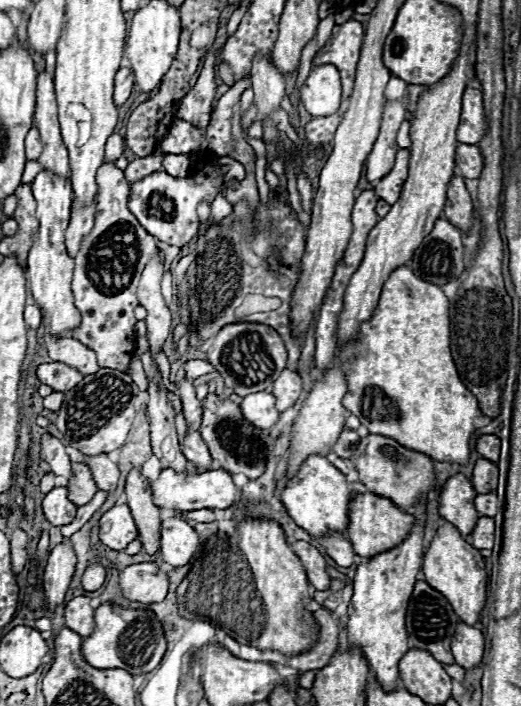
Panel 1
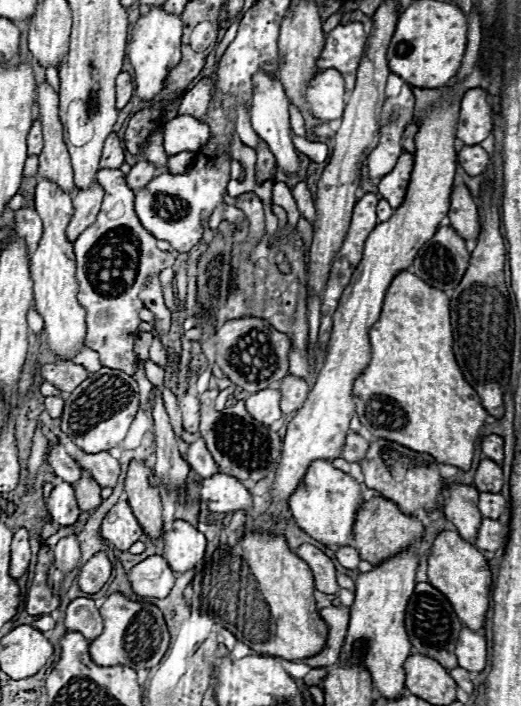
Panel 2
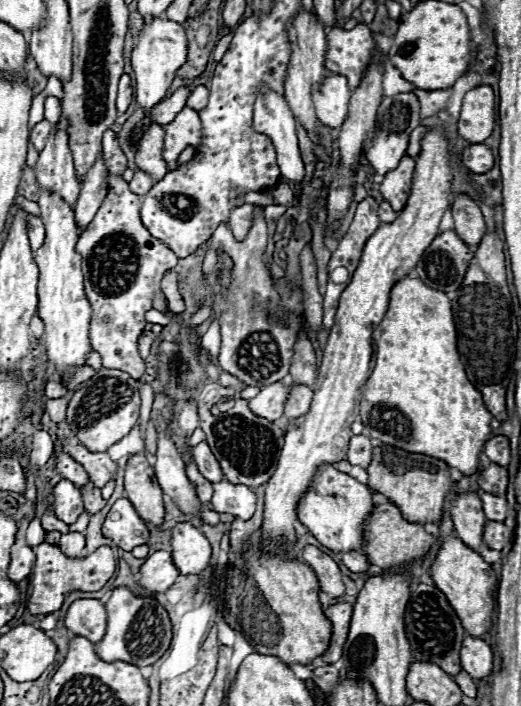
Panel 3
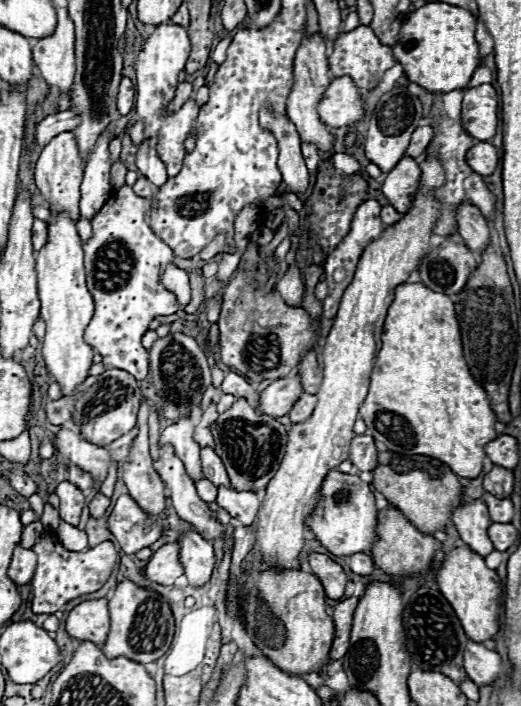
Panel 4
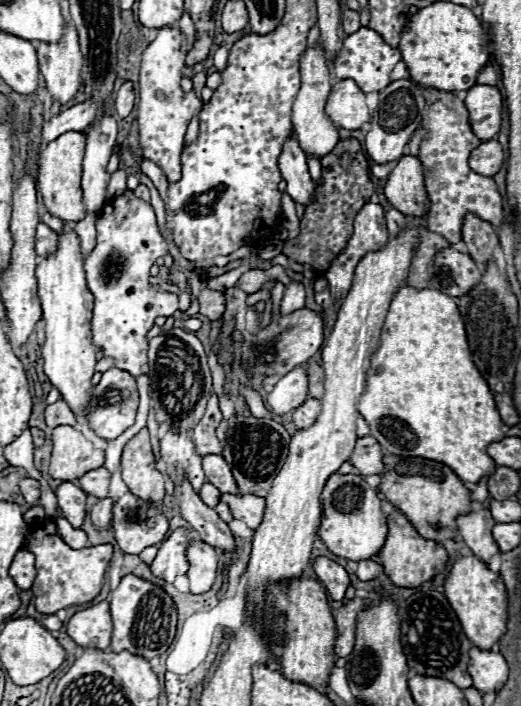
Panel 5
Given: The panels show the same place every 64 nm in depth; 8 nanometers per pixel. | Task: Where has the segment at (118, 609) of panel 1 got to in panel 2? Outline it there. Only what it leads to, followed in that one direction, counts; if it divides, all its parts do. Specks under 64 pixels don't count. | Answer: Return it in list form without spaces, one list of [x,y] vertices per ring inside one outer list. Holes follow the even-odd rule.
[[[120,592],[108,596],[106,604],[100,608],[104,618],[104,632],[100,638],[90,642],[90,656],[100,666],[132,666],[134,670],[140,668],[154,668],[168,650],[170,634],[164,620],[164,614],[148,602],[134,602]]]

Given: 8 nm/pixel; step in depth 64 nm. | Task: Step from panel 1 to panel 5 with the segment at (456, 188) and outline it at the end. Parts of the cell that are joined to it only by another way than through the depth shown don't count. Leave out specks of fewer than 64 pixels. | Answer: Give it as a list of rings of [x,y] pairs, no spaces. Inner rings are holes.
[[[466,214],[462,226],[462,238],[476,264],[486,266],[488,262],[494,260],[494,248],[500,246],[500,242],[490,222],[476,218],[476,214]]]

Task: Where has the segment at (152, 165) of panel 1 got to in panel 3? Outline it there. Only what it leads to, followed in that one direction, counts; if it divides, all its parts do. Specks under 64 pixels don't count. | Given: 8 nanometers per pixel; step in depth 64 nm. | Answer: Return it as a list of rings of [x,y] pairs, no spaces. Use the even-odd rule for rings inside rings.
[[[136,170],[136,172],[134,172],[134,178],[132,178],[132,182],[130,182],[130,188],[132,188],[134,194],[144,196],[144,194],[148,194],[148,190],[152,188],[152,178],[150,178],[144,170]]]

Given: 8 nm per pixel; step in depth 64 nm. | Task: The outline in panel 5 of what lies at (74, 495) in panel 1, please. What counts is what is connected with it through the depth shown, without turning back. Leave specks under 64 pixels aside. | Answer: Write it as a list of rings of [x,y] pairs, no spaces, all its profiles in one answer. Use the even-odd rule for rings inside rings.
[[[102,498],[90,510],[90,518],[96,530],[112,530],[112,498]]]

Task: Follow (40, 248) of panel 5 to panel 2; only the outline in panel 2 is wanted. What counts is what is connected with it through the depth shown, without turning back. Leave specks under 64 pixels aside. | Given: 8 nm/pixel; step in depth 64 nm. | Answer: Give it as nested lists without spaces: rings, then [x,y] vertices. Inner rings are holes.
[[[34,208],[16,210],[16,236],[22,236],[26,240],[28,252],[36,250],[42,238],[42,220]]]

